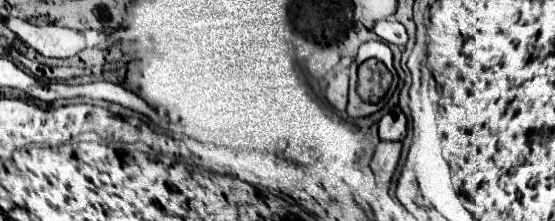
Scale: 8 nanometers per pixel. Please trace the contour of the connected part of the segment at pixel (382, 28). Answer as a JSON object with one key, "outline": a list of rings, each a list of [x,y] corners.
{"outline":[[[396,18],[380,20],[380,22],[374,26],[374,32],[376,32],[384,42],[390,42],[390,44],[396,44],[396,46],[404,46],[404,44],[408,42],[406,28],[404,28]]]}

